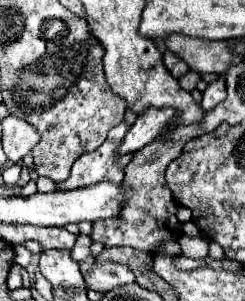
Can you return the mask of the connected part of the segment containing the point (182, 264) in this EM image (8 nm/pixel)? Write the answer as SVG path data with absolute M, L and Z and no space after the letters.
M176 257L174 263L176 263L178 269L184 269L184 271L192 271L192 269L200 269L200 267L206 267L208 265L202 259L188 259L188 257Z

